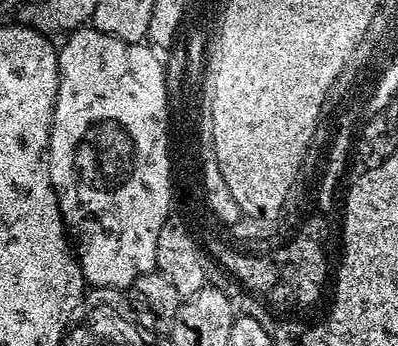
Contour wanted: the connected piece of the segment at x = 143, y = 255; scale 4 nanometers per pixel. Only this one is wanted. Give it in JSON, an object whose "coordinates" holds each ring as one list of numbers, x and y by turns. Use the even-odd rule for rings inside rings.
{"coordinates":[[84,25,84,26,82,26,82,27,80,27,80,28,78,28,78,29,76,29,76,30,74,30,74,31,72,31,72,32,70,32,70,34,68,34,68,35,67,35,67,36,66,36,66,38,64,38,64,39,67,39,67,40,65,40,65,41,64,41,64,43,63,43,63,47,62,47,62,43,61,43,61,46,60,46,60,47,59,47,59,48,58,48,58,53,59,53,59,88,58,88,58,89,57,89,57,97,56,97,56,98,55,98,55,108,54,108,54,109,53,109,53,121,52,121,52,122,51,122,51,132,50,132,50,133,49,133,49,141,48,141,48,142,47,142,47,154,46,154,46,156,45,156,45,162,46,162,46,165,47,165,47,172,48,172,48,173,49,173,49,177,50,177,50,178,51,178,51,184,52,184,52,185,53,185,53,189,54,189,54,190,55,190,55,196,56,196,56,197,57,197,57,201,58,201,58,202,59,202,59,208,60,208,60,209,61,209,61,217,62,217,62,218,63,218,63,225,64,225,64,227,66,227,66,228,67,228,67,234,68,234,68,236,70,236,70,238,71,238,71,239,72,239,72,240,73,240,73,250,74,250,74,252,75,252,75,254,76,254,76,256,77,256,77,258,78,258,78,260,79,260,79,268,80,268,80,269,81,269,81,273,82,273,82,274,83,274,83,278,84,278,84,280,86,280,86,282,87,282,87,283,88,283,88,284,90,284,90,286,91,286,91,283,92,283,92,285,93,285,93,286,95,286,95,287,123,287,123,289,127,289,127,288,130,288,130,286,131,286,131,283,132,283,132,282,133,282,133,281,137,281,137,277,141,277,141,276,142,276,142,275,144,275,144,274,145,274,145,273,149,273,149,272,150,272,150,271,154,271,154,270,156,270,156,266,155,266,155,262,156,262,156,261,157,261,157,233,158,233,158,232,159,232,159,230,160,230,160,229,161,229,161,225,165,225,165,221,166,221,166,217,167,217,167,215,168,215,168,214,169,214,169,213,170,213,170,207,171,207,171,205,172,205,172,204,173,204,173,180,172,180,172,175,171,175,171,173,170,173,170,170,169,170,169,168,168,168,168,167,167,167,167,154,168,154,168,153,169,153,169,152,170,152,170,148,169,148,169,145,167,145,167,140,168,140,168,139,169,139,169,119,157,119,157,117,159,117,159,115,169,115,169,113,157,113,157,111,169,111,169,107,161,107,161,105,159,105,159,103,157,103,157,105,151,105,151,103,147,103,147,99,143,99,143,97,135,97,135,51,131,51,131,49,129,49,129,45,130,45,130,42,129,42,129,41,121,41,121,40,120,40,120,39,118,39,118,38,117,38,117,37,109,37,109,36,108,36,108,35,106,35,106,34,105,34,105,33,101,33,101,32,100,32,100,31,99,31,99,30,98,30,98,29,97,29,97,28,95,28,95,27,92,27,92,26,90,26,90,25],[151,113,153,113,153,115,155,115,155,119,157,119,157,121,155,121,155,125,153,125,153,127,159,127,159,129,161,129,161,131,153,131,153,135,151,135]]}

